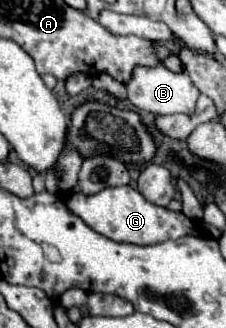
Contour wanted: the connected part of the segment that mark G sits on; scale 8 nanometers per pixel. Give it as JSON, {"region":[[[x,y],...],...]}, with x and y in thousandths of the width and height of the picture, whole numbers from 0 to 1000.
{"region":[[[478,567],[478,579],[442,579],[442,591],[407,598],[327,585],[292,622],[398,695],[513,738],[699,744],[726,732],[788,732],[805,720],[885,720],[876,683],[850,665],[832,665],[814,646],[770,646],[726,628],[690,628],[681,616],[655,616],[584,567],[504,567],[504,573]]]}

